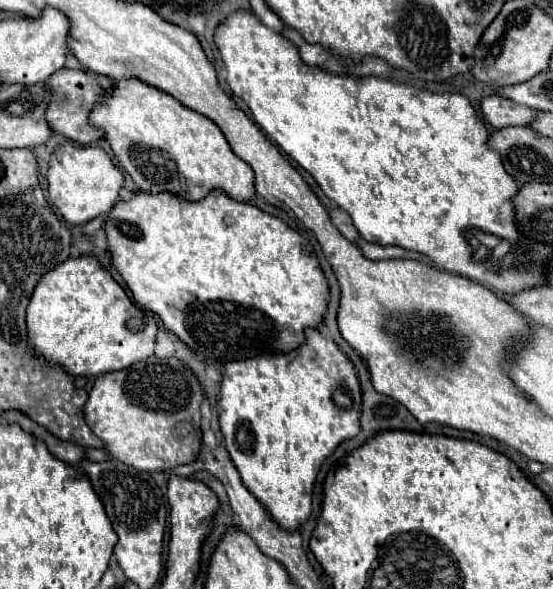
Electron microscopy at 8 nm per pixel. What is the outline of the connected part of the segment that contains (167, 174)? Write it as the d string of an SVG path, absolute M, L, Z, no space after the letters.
M120 79L110 89L110 95L104 95L104 101L94 105L88 121L104 131L104 139L118 163L140 191L172 191L190 201L202 199L212 189L222 189L236 201L248 201L254 195L250 165L232 153L216 123L140 79Z

